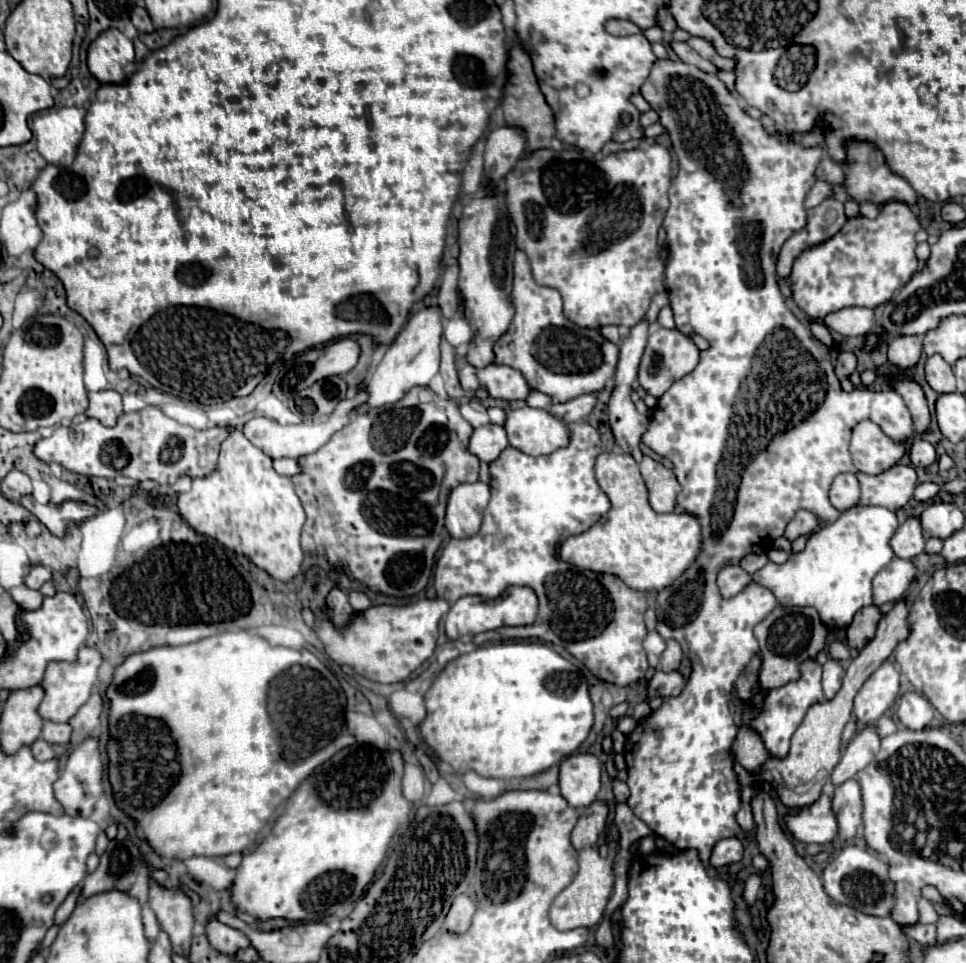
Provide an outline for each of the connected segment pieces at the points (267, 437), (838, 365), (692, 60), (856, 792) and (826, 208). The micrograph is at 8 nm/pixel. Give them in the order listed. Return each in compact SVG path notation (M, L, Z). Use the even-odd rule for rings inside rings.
M358 386L356 394L352 398L342 400L336 406L336 410L328 416L328 420L324 420L320 426L306 426L306 428L304 428L304 424L298 424L298 426L282 426L282 424L278 424L278 426L264 426L262 434L258 434L258 440L252 440L252 444L258 446L260 450L264 450L270 458L284 458L284 456L286 458L298 458L298 456L310 454L310 452L318 450L334 432L344 428L350 422L350 414L354 410L358 410L358 406L362 406L366 402L368 402L368 392L362 386Z
M842 350L838 354L838 358L834 360L834 368L836 368L836 376L840 380L841 387L846 392L854 390L854 385L850 382L850 374L856 370L856 356L852 352Z
M672 42L672 50L674 50L676 56L678 56L682 62L686 62L686 64L692 64L692 66L704 70L704 72L710 72L710 74L716 74L716 72L718 72L718 68L712 66L712 62L708 62L708 60L702 58L700 54L696 54L686 42Z
M848 780L834 790L832 810L838 818L838 838L852 838L862 824L862 792L858 780Z
M826 198L822 204L808 210L808 226L792 234L792 238L788 238L788 242L784 242L780 250L778 264L776 264L778 276L788 278L792 270L792 262L810 246L820 244L830 236L834 236L844 226L844 222L846 222L844 204L834 198Z

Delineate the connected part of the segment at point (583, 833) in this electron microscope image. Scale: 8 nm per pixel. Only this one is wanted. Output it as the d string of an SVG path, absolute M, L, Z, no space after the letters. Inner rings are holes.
M596 800L592 802L592 806L586 806L572 832L574 848L582 850L586 846L594 846L598 842L598 836L606 828L606 818L608 818L608 804L604 800Z

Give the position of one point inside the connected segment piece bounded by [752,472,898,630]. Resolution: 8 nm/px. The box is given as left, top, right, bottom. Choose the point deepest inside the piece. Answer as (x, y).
(834, 574)

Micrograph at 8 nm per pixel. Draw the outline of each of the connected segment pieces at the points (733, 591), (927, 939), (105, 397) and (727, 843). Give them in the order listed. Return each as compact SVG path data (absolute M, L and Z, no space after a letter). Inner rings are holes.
M726 566L718 572L718 578L716 578L716 584L718 584L718 590L724 598L732 598L736 596L738 592L742 592L748 584L752 582L750 574L746 570L742 570L740 566Z
M910 924L904 928L906 936L916 940L922 946L932 946L936 942L936 926L934 924Z
M100 390L100 392L88 392L90 404L86 410L88 418L100 420L104 426L114 426L122 410L122 396L114 390Z
M724 838L724 840L716 842L710 864L716 868L726 866L726 864L734 864L734 862L742 860L742 854L744 854L744 848L738 838Z

